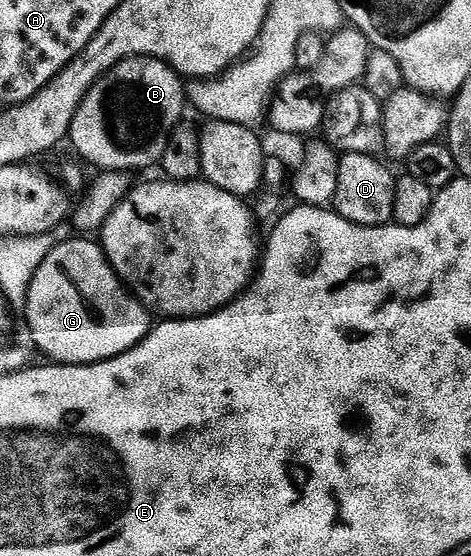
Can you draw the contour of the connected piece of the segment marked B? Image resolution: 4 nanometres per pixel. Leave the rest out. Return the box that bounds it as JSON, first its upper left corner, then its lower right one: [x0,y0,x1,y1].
[69,55,187,173]

